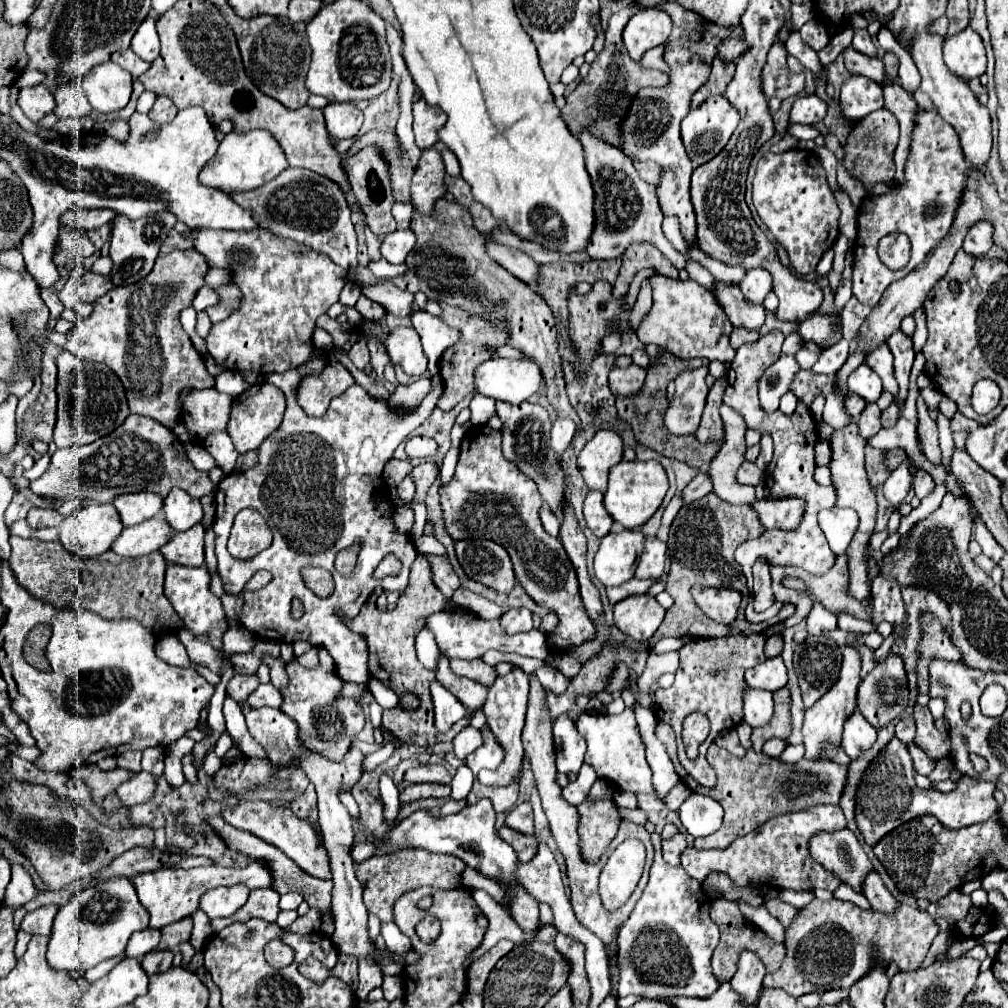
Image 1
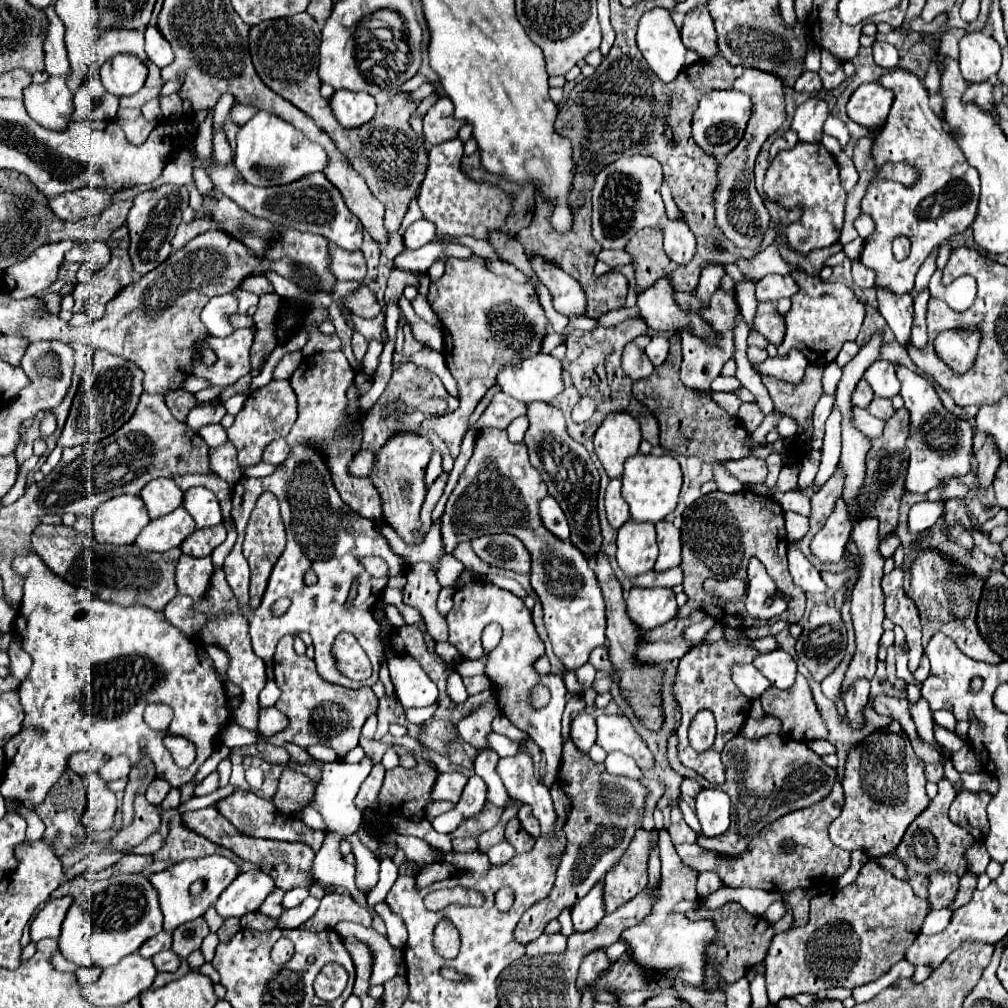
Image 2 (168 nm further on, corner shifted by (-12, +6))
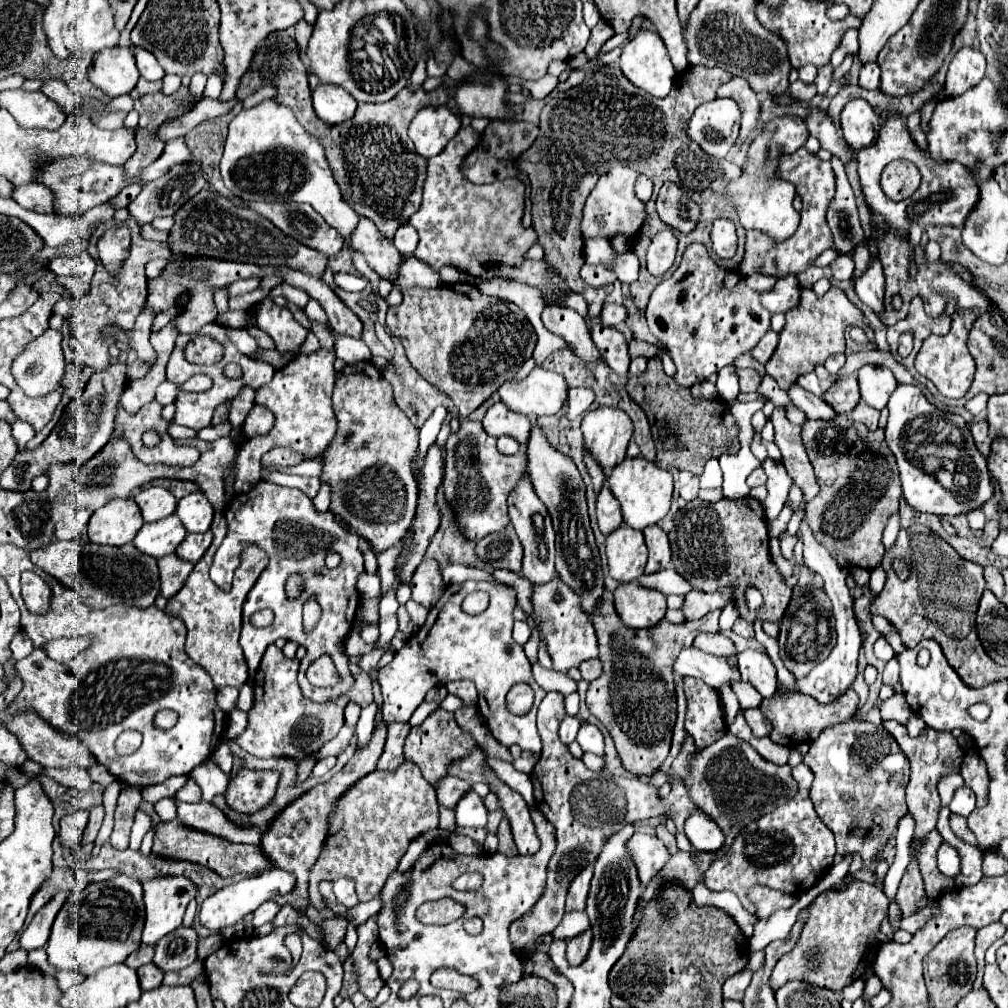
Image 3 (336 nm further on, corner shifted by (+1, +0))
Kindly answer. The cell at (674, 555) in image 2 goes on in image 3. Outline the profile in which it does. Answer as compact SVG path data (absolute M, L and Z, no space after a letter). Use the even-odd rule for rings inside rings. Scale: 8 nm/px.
M657 525L645 527L643 535L645 535L647 549L649 549L645 573L657 573L657 571L665 569L671 562L671 547L668 535Z

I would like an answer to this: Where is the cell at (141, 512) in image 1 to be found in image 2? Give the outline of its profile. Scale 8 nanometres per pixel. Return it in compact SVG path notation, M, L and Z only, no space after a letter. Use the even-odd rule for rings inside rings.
M158 477L140 491L140 497L146 503L150 519L158 519L182 505L184 491L172 479Z

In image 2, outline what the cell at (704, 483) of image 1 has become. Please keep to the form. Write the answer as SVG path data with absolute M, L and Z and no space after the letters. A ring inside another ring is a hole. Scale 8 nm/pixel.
M746 457L746 459L738 459L738 461L728 461L726 467L740 479L740 481L748 481L748 483L766 483L766 461L758 459L758 457Z

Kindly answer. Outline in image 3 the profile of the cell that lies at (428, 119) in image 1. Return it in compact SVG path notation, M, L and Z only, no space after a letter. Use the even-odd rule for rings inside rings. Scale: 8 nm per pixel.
M425 107L421 109L409 125L409 137L415 143L415 149L425 159L443 151L451 137L461 127L461 119L449 107Z

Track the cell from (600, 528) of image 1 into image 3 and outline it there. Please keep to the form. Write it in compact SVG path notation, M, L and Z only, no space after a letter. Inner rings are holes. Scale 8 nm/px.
M603 487L597 495L597 521L603 535L609 535L623 523L619 501L613 497L609 487Z

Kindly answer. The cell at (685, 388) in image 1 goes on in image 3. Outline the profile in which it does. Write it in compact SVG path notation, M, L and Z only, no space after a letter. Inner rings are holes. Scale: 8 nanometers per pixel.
M693 243L683 253L677 271L665 279L649 299L645 309L651 333L665 345L677 373L673 381L681 387L693 387L725 365L733 365L735 357L751 351L769 329L771 313L761 307L759 293L745 285L735 271L719 267L701 243Z

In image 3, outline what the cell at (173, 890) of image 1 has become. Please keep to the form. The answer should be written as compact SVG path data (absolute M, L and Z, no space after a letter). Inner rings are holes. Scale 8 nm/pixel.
M155 877L143 881L145 891L145 929L143 943L155 945L161 937L175 931L191 899L197 897L197 885L189 877Z

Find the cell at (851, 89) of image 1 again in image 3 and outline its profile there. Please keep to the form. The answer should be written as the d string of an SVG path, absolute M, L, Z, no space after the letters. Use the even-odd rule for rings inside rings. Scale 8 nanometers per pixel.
M851 99L841 111L841 129L853 149L863 149L873 143L879 127L879 115L865 99Z

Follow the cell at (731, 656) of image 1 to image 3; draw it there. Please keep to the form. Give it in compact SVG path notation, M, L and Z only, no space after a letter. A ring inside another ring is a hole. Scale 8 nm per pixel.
M683 679L683 691L687 697L685 729L693 735L697 749L715 743L725 731L725 715L719 691L703 691L701 679Z

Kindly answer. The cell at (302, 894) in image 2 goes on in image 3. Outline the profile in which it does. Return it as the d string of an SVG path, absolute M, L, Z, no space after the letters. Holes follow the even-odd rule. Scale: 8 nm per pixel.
M275 901L263 903L263 907L259 907L259 909L255 911L255 927L273 921L277 913L279 913L279 905L275 905Z

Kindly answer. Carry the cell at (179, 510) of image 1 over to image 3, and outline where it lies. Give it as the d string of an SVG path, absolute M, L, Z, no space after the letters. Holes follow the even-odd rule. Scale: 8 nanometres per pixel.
M191 493L177 503L175 509L187 533L205 533L213 521L213 507L203 493Z

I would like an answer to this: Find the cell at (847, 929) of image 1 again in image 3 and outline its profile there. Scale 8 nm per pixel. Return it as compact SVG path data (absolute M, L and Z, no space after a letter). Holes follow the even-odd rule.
M853 877L845 889L823 891L813 903L799 911L799 917L805 917L801 937L793 951L783 955L773 967L769 977L771 989L777 991L795 979L831 991L841 991L845 985L851 985L875 961L881 947L877 933L881 923L887 919L887 905L889 901L877 885Z

